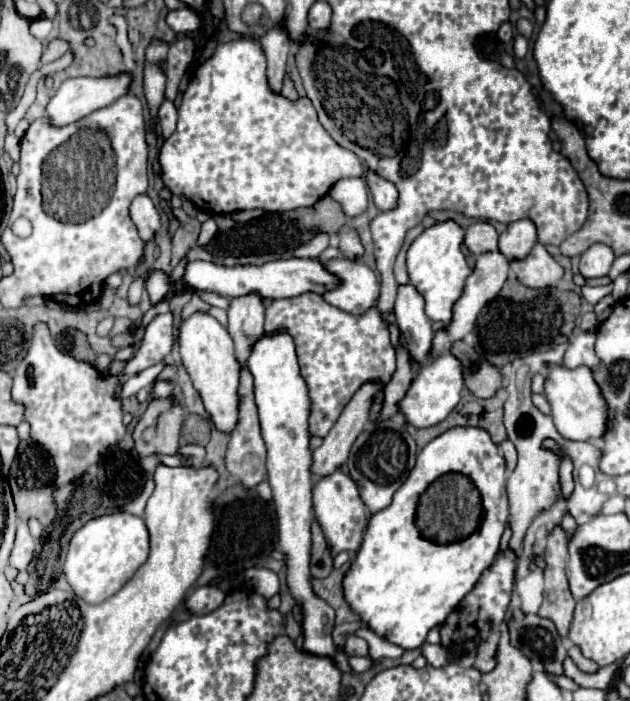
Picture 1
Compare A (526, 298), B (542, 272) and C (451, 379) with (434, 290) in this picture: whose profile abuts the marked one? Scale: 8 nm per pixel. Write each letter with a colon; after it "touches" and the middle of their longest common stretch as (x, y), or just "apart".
A: apart
B: apart
C: apart

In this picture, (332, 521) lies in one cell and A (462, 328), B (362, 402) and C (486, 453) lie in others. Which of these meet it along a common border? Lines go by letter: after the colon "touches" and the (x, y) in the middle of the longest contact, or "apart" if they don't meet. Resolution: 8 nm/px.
A: apart
B: touches (330, 473)
C: touches (362, 534)

